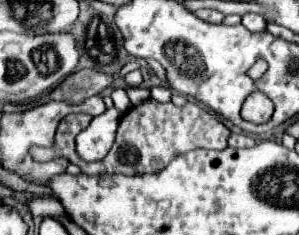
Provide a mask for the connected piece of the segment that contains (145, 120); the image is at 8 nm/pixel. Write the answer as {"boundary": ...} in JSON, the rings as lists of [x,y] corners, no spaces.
{"boundary":[[[145,100],[139,106],[133,106],[119,122],[117,128],[117,140],[113,144],[113,148],[109,150],[107,158],[103,158],[101,162],[85,162],[79,158],[77,150],[75,150],[75,136],[79,134],[79,114],[69,114],[61,120],[57,134],[55,134],[55,142],[53,142],[52,152],[54,157],[69,158],[69,162],[77,164],[81,168],[83,174],[147,174],[147,172],[159,172],[161,168],[165,168],[175,156],[185,154],[189,150],[197,150],[197,148],[213,148],[213,150],[223,150],[227,146],[227,138],[229,138],[229,128],[219,122],[219,118],[213,112],[207,112],[205,108],[201,108],[199,104],[185,104],[185,106],[175,106],[175,104],[161,104],[155,100]]]}

